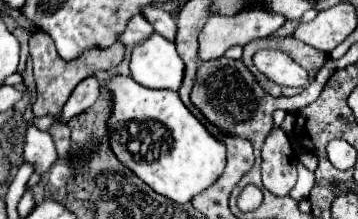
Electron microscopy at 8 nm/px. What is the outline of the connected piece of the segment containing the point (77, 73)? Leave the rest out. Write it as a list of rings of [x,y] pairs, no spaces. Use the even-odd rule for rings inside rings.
[[[38,31],[32,39],[30,39],[30,57],[34,63],[34,77],[36,77],[36,101],[34,101],[34,115],[58,115],[62,105],[68,101],[72,89],[84,81],[86,77],[96,75],[98,71],[106,71],[112,67],[118,67],[124,59],[124,45],[118,41],[108,49],[90,49],[88,53],[84,53],[82,57],[74,59],[74,61],[64,61],[60,59],[60,55],[56,53],[54,41]]]

